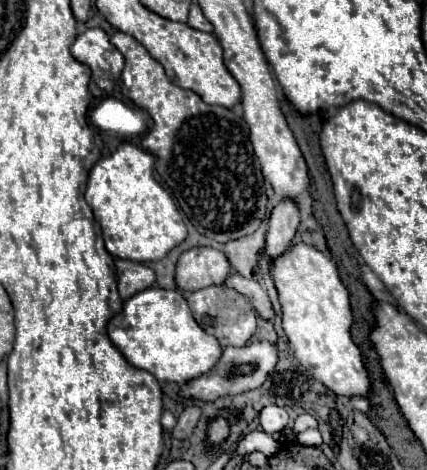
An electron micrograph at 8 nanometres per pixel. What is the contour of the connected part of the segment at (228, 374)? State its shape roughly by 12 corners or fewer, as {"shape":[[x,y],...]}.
{"shape":[[277,345],[225,347],[219,363],[181,395],[213,401],[265,383]]}

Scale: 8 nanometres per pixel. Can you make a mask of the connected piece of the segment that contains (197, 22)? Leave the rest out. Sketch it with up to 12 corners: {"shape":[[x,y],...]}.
{"shape":[[193,3],[189,9],[187,25],[213,31],[213,25],[203,17],[201,7]]}

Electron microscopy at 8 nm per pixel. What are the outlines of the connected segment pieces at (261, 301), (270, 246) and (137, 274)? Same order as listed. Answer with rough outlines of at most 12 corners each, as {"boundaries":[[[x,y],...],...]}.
{"boundaries":[[[239,273],[225,279],[245,295],[263,319],[273,319],[267,291],[261,283],[245,279]],[[279,201],[269,217],[263,251],[273,263],[299,227],[297,203]],[[119,259],[117,281],[123,301],[153,287],[155,271]]]}

